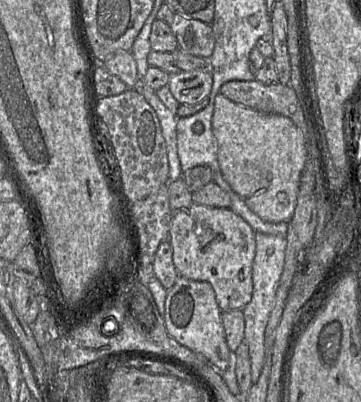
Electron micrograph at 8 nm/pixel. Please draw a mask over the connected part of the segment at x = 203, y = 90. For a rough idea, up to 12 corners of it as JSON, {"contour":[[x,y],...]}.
{"contour":[[209,68],[169,74],[169,90],[179,104],[209,97]]}

